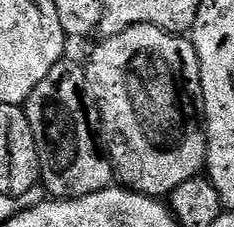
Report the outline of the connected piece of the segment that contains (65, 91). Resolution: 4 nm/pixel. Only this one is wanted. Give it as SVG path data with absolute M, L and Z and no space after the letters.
M64 60L33 88L25 109L39 149L41 185L52 199L80 198L108 189L116 181L105 145L101 116L82 61Z

